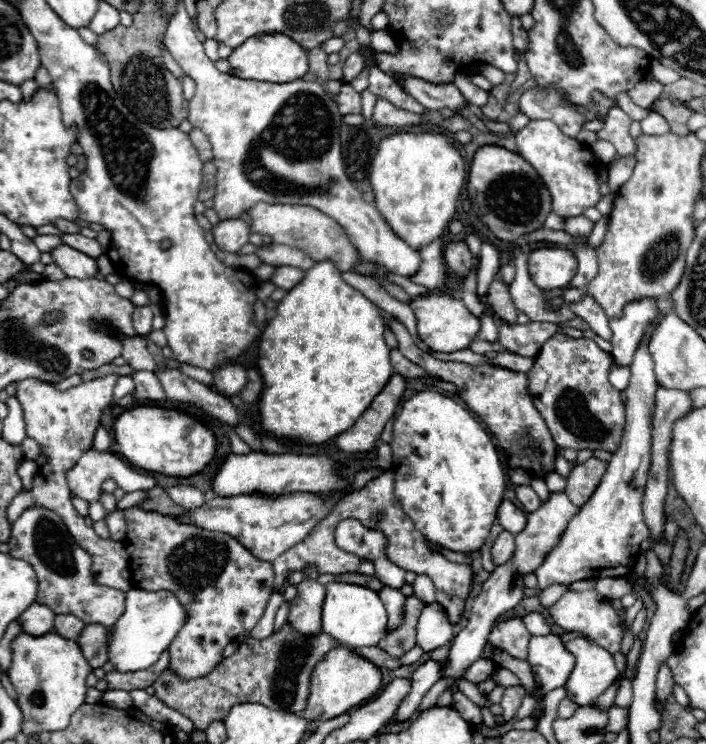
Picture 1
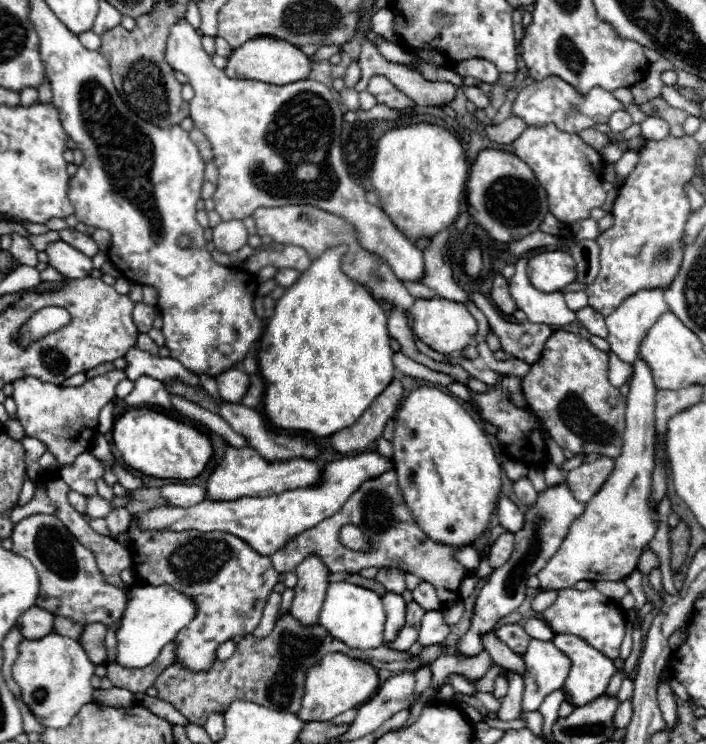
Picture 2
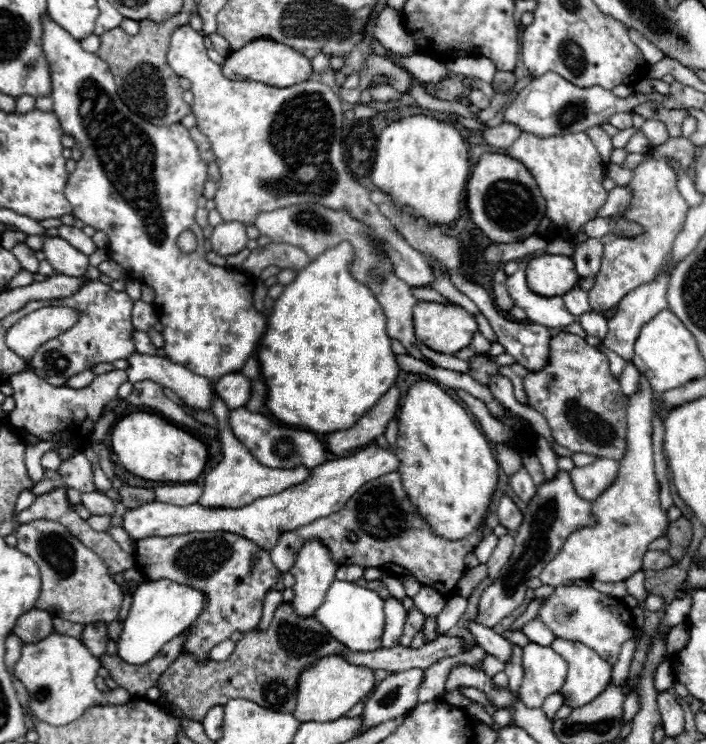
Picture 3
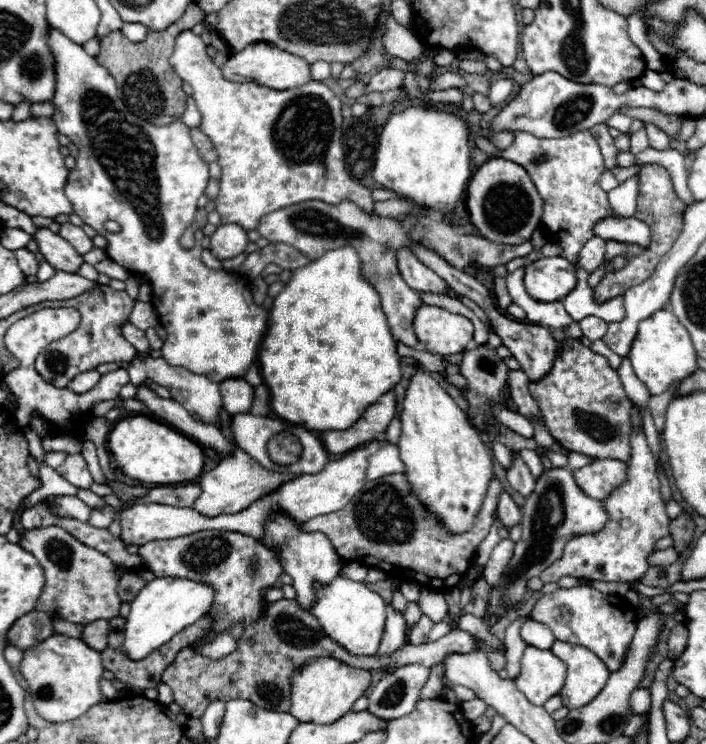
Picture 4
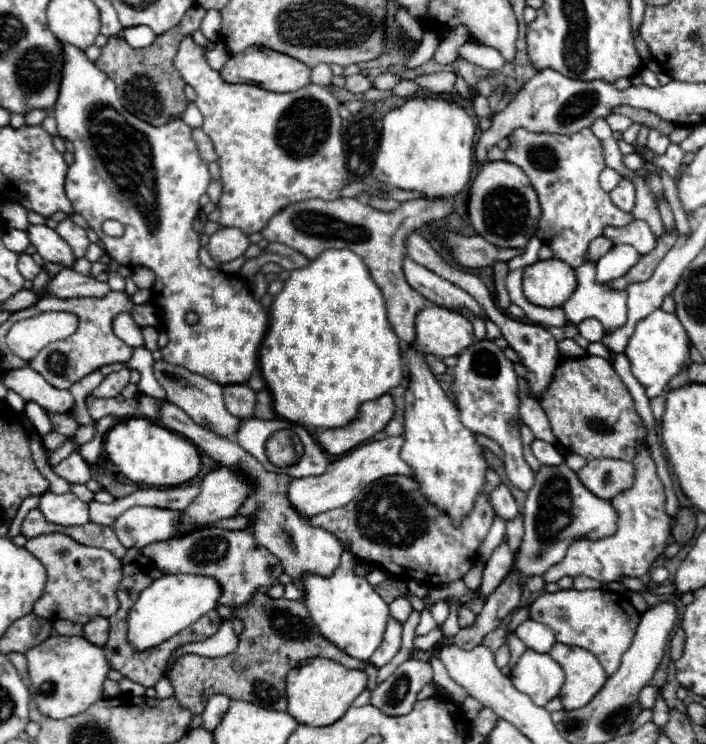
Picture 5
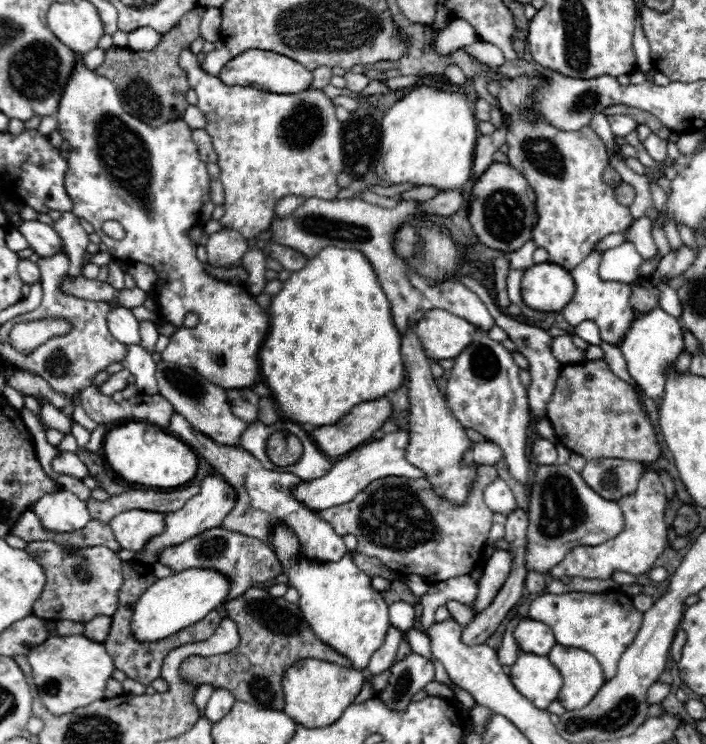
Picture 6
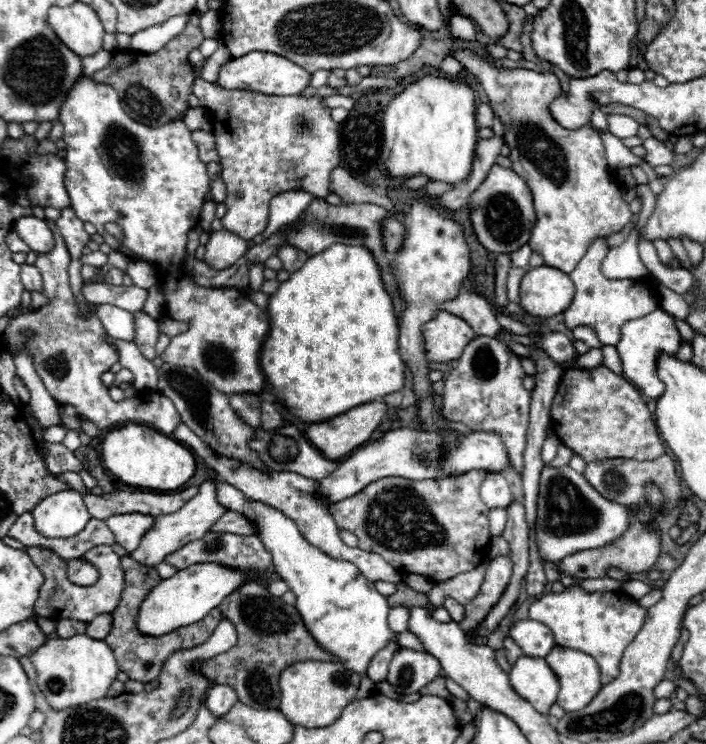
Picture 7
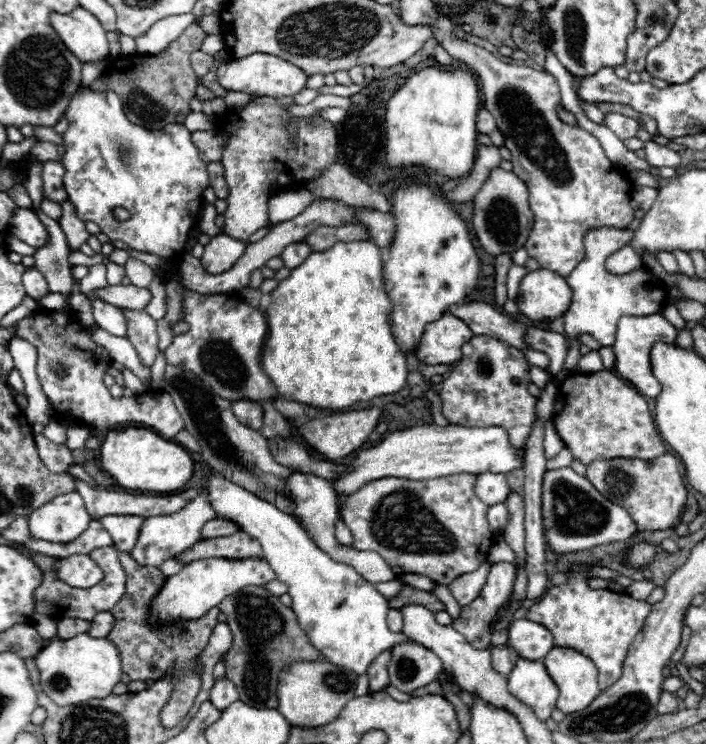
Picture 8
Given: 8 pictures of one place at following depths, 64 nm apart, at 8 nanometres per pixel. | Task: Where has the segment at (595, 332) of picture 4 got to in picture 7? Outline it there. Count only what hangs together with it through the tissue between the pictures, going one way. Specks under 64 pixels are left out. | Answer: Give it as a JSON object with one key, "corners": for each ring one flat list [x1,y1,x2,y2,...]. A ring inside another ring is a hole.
{"corners":[[586,326,576,328,576,330,572,332,572,338,574,338,574,340,582,340,582,342,588,344,590,348,602,348,602,344,600,344,600,340,596,338,596,334,594,334,590,328,586,328]]}

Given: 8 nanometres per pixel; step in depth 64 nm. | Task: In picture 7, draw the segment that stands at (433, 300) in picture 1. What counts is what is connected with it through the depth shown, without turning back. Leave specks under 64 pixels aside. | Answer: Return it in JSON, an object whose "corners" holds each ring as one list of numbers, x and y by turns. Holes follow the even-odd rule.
{"corners":[[438,310,430,322,422,326,428,362,450,362,462,356,464,346,476,336,474,330,458,316]]}

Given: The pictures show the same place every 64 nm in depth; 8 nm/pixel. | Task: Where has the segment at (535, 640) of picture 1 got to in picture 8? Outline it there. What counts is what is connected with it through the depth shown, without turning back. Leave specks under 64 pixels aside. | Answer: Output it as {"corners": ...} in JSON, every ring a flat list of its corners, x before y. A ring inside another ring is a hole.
{"corners":[[520,658,508,676,508,688,510,694,514,694,522,704,530,706,542,722,546,722,556,708,558,690,542,662]]}

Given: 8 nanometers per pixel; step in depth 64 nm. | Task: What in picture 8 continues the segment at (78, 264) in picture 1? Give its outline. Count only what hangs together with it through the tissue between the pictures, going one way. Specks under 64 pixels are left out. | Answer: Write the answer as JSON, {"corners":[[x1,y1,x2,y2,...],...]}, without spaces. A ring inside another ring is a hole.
{"corners":[[16,208,14,216,10,218,10,232,34,248,44,246,48,238,46,228,36,218,36,214,28,208]]}

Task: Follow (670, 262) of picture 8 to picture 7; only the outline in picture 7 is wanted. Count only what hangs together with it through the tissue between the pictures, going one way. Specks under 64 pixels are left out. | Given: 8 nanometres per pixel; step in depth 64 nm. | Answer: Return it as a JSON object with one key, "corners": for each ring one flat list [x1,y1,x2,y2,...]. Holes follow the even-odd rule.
{"corners":[[656,240,656,242,654,242,654,246,656,246,656,252,658,252,660,262,662,262,662,264,670,264,670,260,674,258,674,254,672,254,670,246,668,246,664,240]]}

